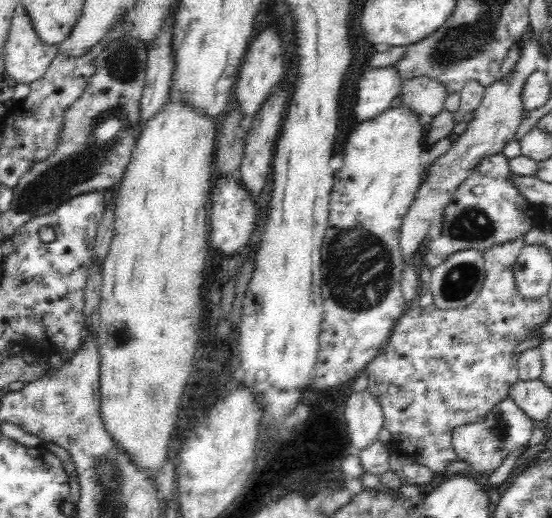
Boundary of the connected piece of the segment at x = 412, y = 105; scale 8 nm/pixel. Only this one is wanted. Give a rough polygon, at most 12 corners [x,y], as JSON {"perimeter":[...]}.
{"perimeter":[[428,77],[401,82],[401,106],[436,117],[446,89]]}

